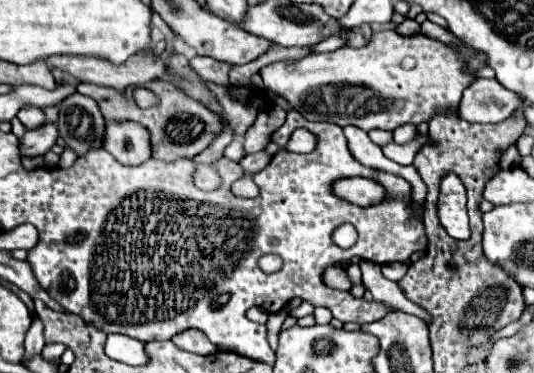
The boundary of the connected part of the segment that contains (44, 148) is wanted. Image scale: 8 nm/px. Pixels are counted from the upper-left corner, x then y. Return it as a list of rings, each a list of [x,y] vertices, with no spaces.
[[[47,122],[41,128],[33,128],[27,130],[27,134],[23,136],[19,148],[21,148],[21,156],[39,156],[51,150],[51,146],[57,140],[57,126],[53,122]]]

